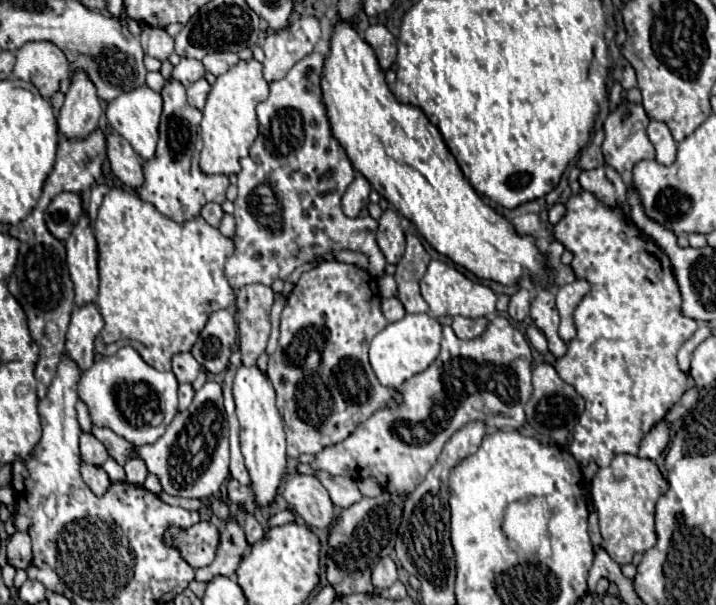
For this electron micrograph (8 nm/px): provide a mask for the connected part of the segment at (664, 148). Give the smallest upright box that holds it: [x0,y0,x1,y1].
[647,120,677,166]

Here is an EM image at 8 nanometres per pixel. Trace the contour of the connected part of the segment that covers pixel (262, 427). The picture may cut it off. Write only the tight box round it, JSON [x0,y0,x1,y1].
[233,366,287,508]

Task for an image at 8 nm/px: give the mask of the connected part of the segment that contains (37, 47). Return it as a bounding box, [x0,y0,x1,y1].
[13,42,69,98]

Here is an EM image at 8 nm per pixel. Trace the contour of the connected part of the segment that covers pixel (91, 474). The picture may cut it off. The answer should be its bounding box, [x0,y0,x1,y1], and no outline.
[81,464,111,496]

